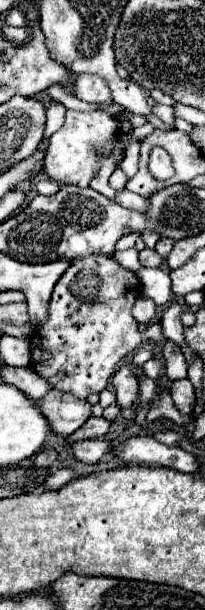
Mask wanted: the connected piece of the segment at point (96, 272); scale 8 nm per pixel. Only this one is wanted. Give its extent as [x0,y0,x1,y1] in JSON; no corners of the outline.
[31,256,164,398]

